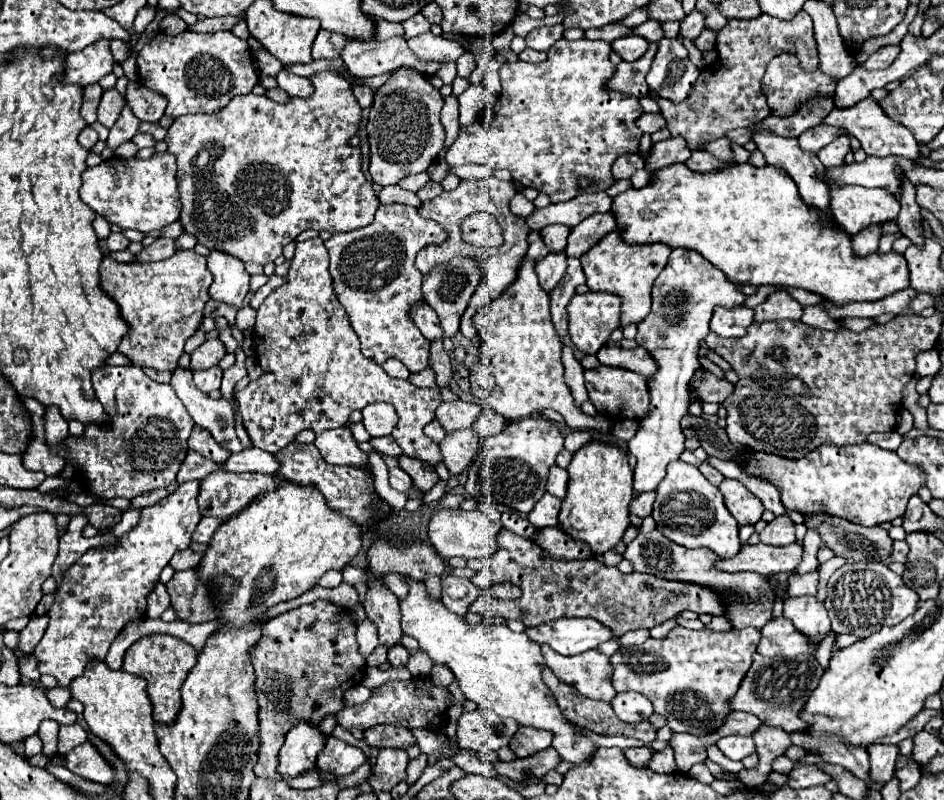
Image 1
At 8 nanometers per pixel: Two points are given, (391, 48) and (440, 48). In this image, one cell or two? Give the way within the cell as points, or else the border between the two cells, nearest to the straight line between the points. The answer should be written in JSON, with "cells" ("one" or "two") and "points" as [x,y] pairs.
{"cells":"two","points":[[407,40],[408,47],[412,50],[412,53],[416,55],[416,57],[419,57],[424,61],[443,63]]}

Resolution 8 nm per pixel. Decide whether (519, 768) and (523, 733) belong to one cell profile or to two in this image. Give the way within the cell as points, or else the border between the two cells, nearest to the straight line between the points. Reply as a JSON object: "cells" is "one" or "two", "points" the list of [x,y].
{"cells":"two","points":[[517,758],[525,759],[526,757],[531,757],[532,755],[535,755],[540,751],[544,751],[544,749],[548,749],[548,747],[551,746]]}

